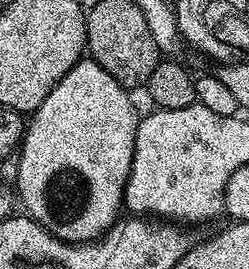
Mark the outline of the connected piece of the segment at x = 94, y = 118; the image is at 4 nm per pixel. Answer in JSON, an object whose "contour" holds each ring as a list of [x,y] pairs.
{"contour":[[[83,57],[79,59],[76,65],[72,65],[72,69],[68,69],[68,73],[64,73],[64,77],[60,77],[60,81],[52,89],[52,93],[48,93],[48,97],[44,97],[44,101],[32,112],[28,122],[24,127],[24,134],[20,144],[20,152],[17,156],[18,160],[18,178],[16,180],[16,195],[24,206],[25,214],[35,219],[40,225],[48,228],[56,237],[60,237],[65,243],[92,243],[95,239],[102,238],[115,223],[119,222],[120,214],[124,207],[124,196],[126,194],[126,182],[130,176],[132,169],[132,157],[134,156],[134,146],[136,145],[136,129],[140,118],[139,112],[134,112],[134,103],[130,100],[131,92],[120,85],[120,81],[116,81],[116,77],[112,77],[112,73],[108,73],[108,69],[104,69],[95,59]]]}

